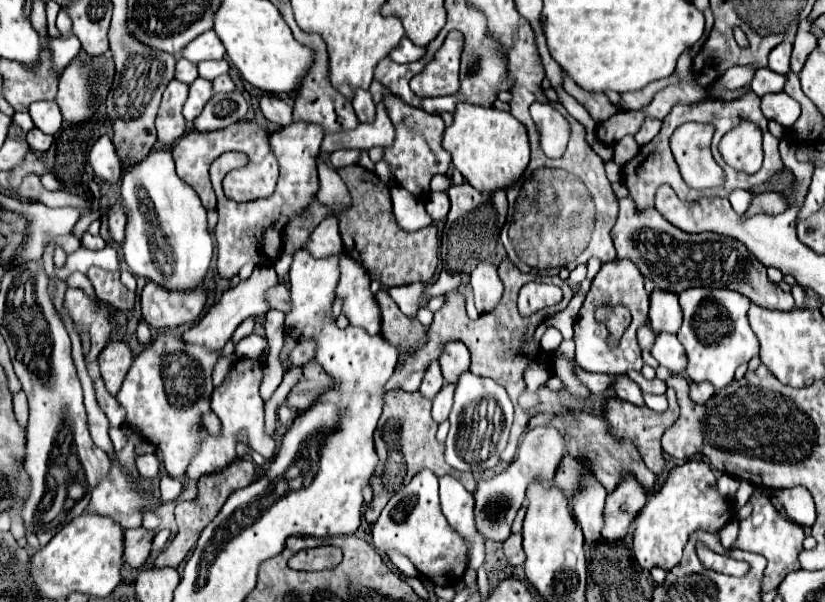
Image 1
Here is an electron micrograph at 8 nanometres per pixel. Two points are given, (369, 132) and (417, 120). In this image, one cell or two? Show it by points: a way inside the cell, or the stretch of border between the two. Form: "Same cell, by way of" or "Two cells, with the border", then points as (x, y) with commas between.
Two cells, with the border (382, 102), (387, 106), (389, 117), (396, 129), (393, 146), (384, 148)

